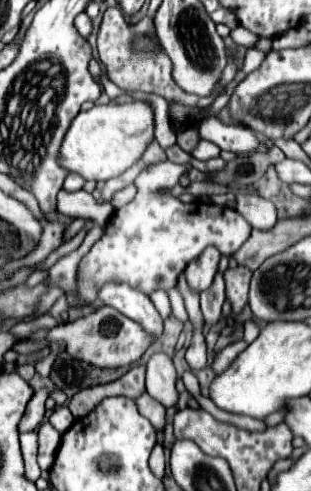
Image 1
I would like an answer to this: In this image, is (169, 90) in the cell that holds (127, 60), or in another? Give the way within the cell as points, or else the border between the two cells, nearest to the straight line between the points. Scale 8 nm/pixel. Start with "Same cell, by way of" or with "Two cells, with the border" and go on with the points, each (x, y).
Same cell, by way of (156, 75)

